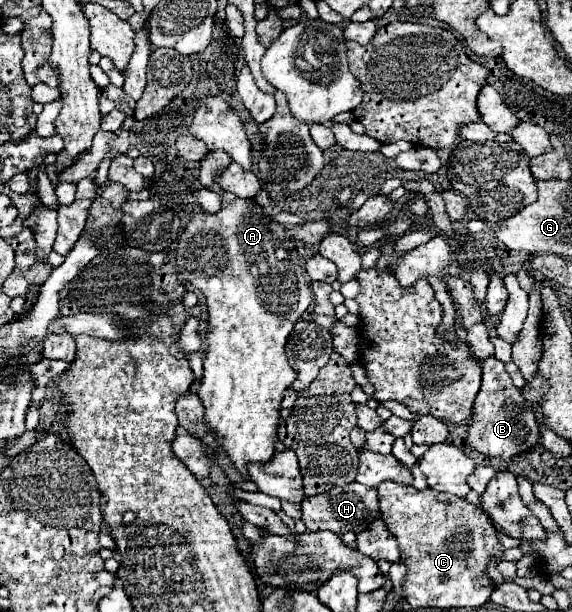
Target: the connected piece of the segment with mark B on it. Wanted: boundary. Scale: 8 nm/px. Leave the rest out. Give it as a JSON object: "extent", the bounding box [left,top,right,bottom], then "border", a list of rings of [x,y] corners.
{"extent":[467,355,539,461],"border":[[[493,355],[481,359],[479,363],[481,363],[481,389],[473,405],[467,443],[487,457],[503,457],[503,461],[507,461],[509,457],[523,453],[539,443],[539,427],[535,423],[533,413],[529,409],[523,409],[527,403],[521,397],[521,389],[517,389],[511,383],[505,365],[497,361]]]}

